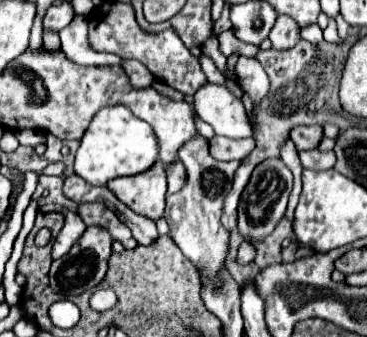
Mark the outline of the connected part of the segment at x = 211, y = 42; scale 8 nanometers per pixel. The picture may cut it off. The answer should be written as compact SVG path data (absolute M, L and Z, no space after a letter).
M216 37L207 39L202 45L201 51L213 60L220 71L226 72L227 58L220 52L219 41Z

